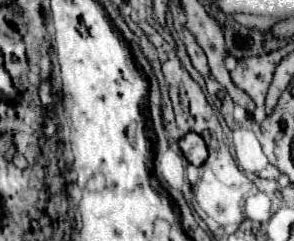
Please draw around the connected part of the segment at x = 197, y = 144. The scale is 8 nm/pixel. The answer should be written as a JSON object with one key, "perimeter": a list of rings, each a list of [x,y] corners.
{"perimeter":[[[187,133],[187,135],[179,141],[179,147],[181,147],[185,159],[187,159],[191,165],[195,165],[195,167],[199,167],[199,165],[207,159],[205,141],[203,141],[197,133]]]}

